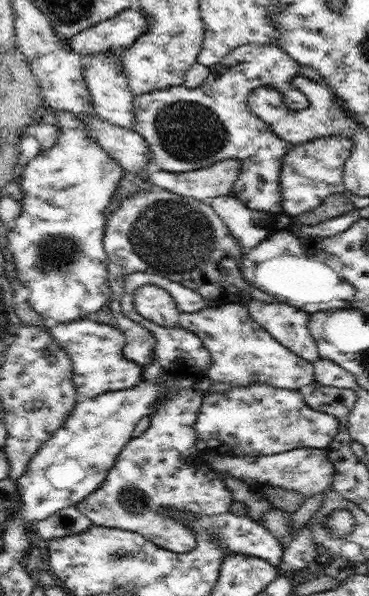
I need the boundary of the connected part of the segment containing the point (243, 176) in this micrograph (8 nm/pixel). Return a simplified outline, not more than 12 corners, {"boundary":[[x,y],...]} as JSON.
{"boundary":[[243,44],[198,88],[133,97],[155,168],[240,159],[230,195],[281,213],[293,144],[250,112],[257,86],[310,100],[277,44]]}

